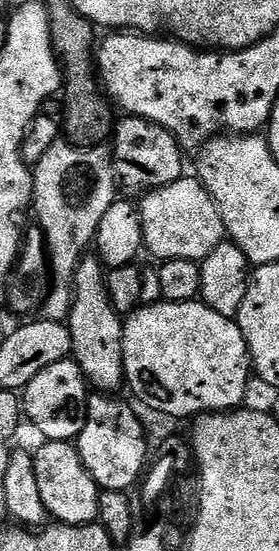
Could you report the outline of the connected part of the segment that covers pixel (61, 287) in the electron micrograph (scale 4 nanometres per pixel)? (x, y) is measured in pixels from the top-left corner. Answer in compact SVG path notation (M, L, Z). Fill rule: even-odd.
M66 140L50 145L44 156L35 163L34 199L32 210L37 225L46 239L50 257L51 287L40 312L43 319L64 322L70 314L73 300L75 270L87 248L93 245L104 214L117 199L118 183L114 177L113 155L104 146L91 149L75 148Z

